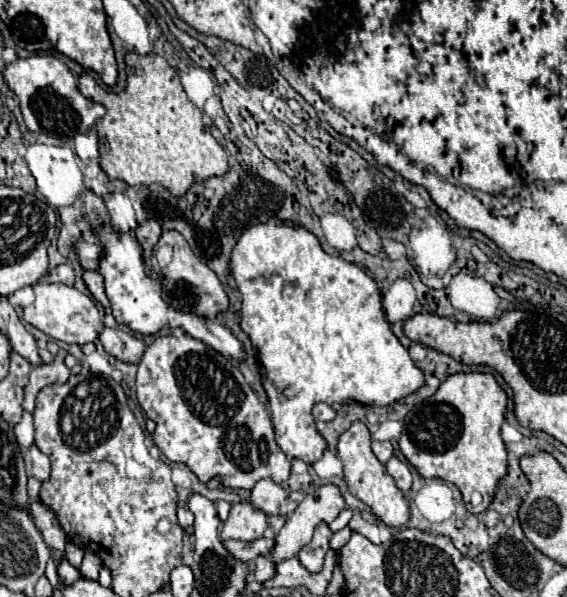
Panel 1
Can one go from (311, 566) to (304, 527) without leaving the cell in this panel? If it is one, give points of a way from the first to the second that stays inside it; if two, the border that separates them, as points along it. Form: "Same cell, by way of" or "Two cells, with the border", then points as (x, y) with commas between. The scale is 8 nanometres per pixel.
Two cells, with the border (298, 557), (300, 550), (306, 544), (308, 544), (310, 540), (312, 540), (316, 526), (318, 526), (318, 524), (321, 523), (328, 524)

